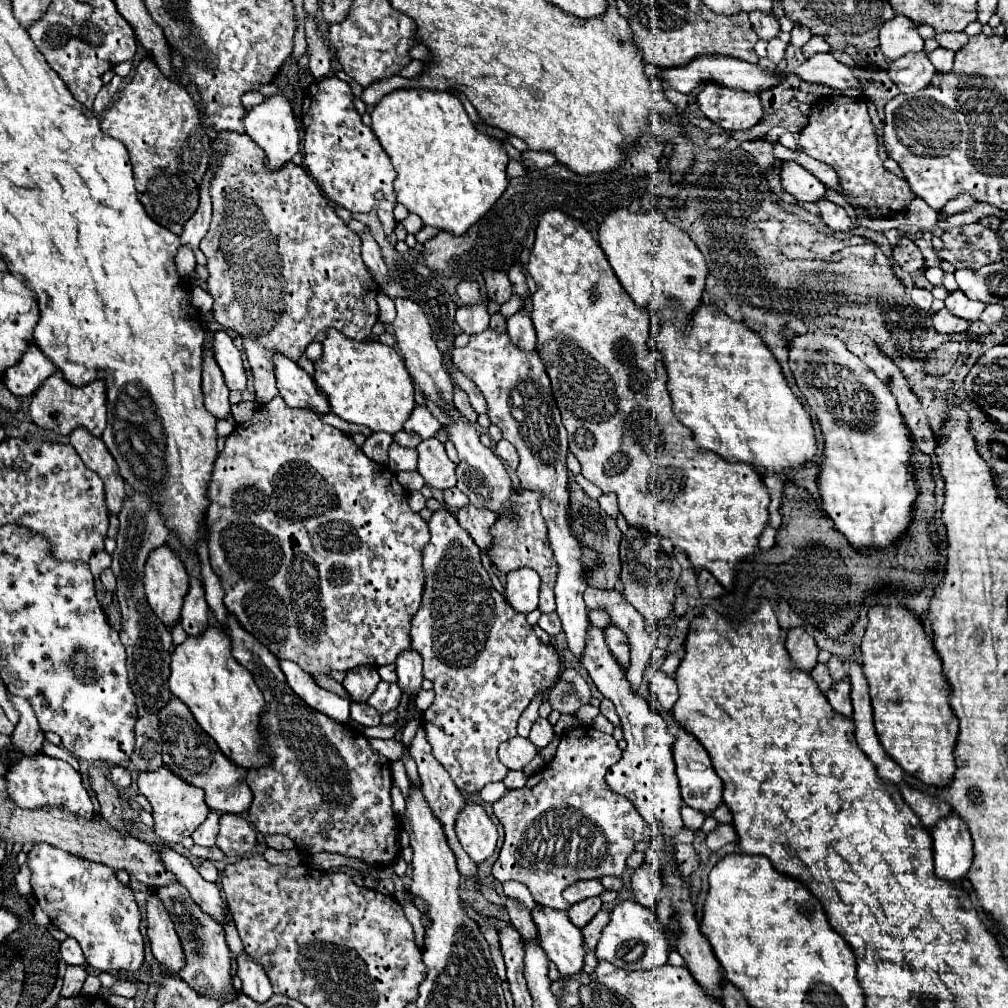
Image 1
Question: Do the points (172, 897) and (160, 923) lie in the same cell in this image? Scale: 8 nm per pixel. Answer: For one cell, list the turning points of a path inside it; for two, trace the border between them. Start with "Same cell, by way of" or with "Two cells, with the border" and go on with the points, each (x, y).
Two cells, with the border (154, 892), (166, 907), (185, 954), (185, 966), (179, 973)

